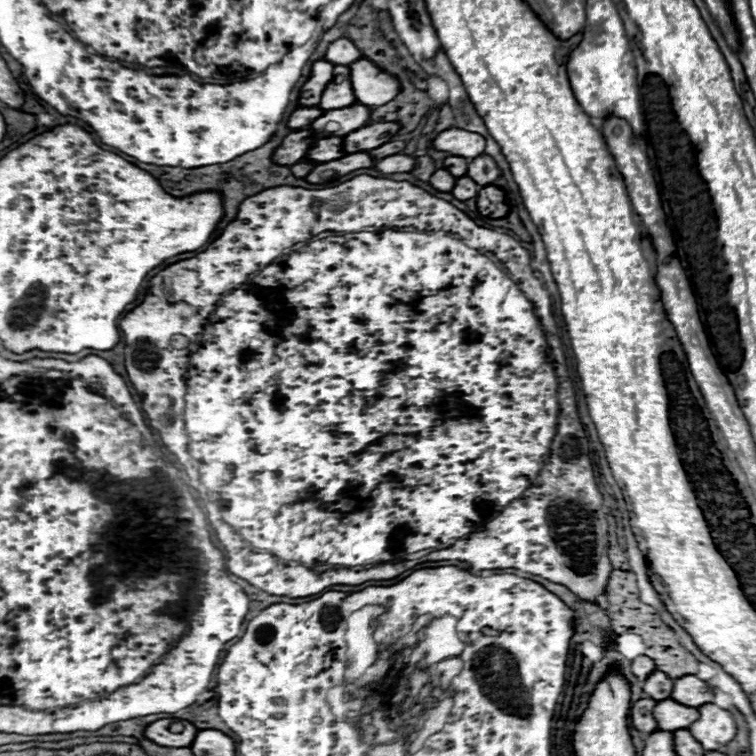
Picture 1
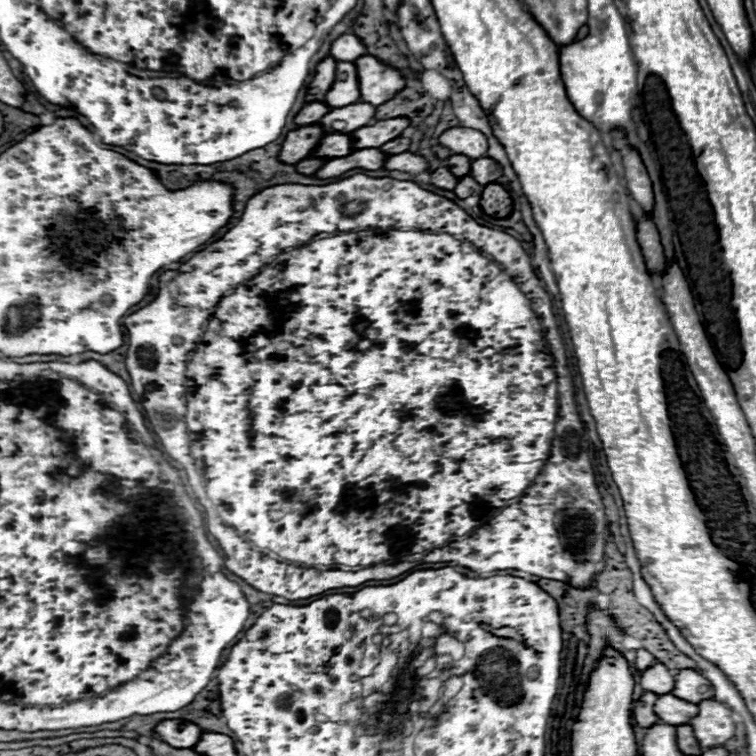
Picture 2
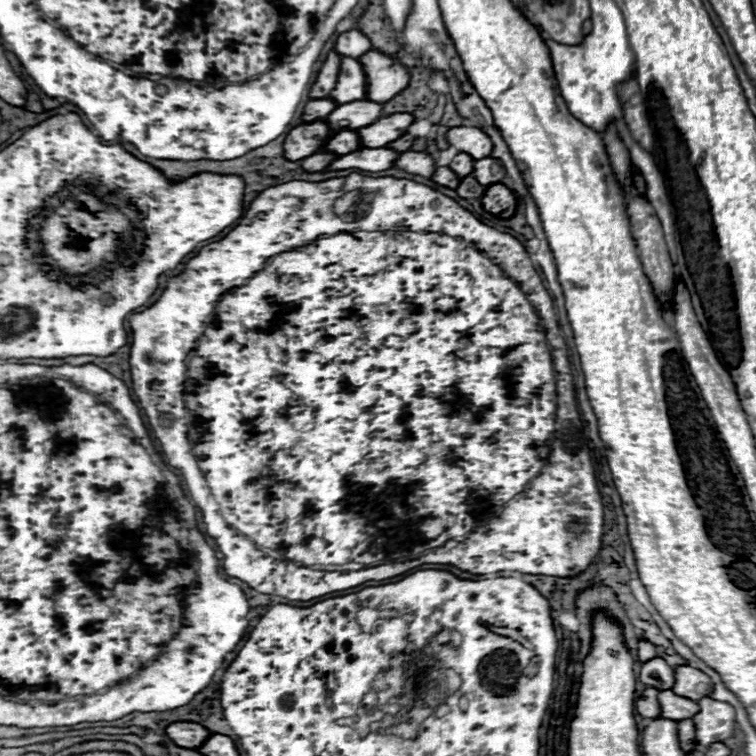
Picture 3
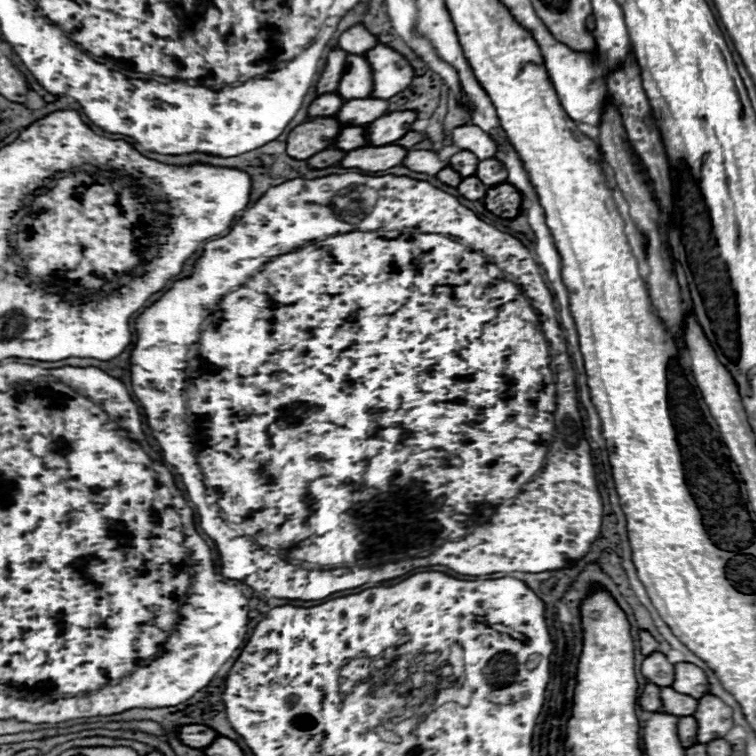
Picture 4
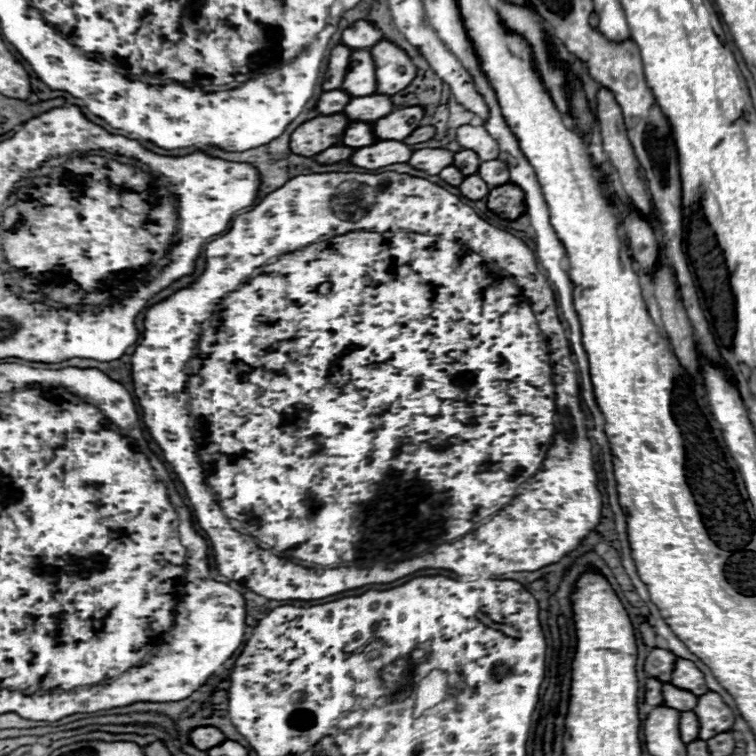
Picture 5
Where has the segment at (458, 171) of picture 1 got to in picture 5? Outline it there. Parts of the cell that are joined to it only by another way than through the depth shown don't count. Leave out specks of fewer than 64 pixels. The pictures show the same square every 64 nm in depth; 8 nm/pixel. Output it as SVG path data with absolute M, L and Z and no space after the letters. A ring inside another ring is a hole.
M460 150L454 154L454 166L464 172L464 176L470 176L470 174L476 174L478 168L480 168L480 158L472 152L472 150Z

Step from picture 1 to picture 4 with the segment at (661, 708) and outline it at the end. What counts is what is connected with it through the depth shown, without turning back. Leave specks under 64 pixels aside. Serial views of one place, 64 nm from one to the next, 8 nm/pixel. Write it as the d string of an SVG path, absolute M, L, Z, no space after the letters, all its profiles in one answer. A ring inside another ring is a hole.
M672 686L662 688L662 706L674 716L692 716L698 708L698 700L676 692Z

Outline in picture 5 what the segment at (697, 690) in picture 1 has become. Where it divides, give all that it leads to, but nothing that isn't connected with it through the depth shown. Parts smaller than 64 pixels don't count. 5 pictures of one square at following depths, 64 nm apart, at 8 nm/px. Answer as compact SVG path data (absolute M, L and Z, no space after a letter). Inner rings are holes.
M684 658L676 660L676 666L674 666L670 682L674 686L678 686L678 688L694 692L696 696L702 696L702 694L708 692L708 686L704 682L704 674L694 666L694 662L684 660Z

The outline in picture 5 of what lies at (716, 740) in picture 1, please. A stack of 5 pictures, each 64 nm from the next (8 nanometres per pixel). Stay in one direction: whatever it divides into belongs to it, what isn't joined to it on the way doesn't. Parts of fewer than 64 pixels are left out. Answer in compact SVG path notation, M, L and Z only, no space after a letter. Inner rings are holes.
M716 692L702 694L698 698L694 712L700 722L700 734L698 734L700 740L708 740L718 732L728 732L734 724L734 712L724 704L720 694Z

